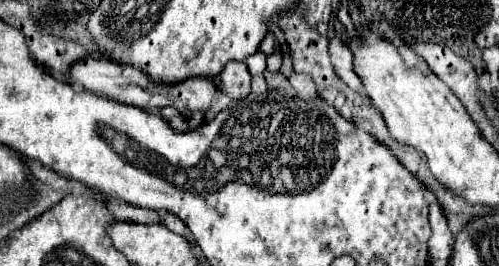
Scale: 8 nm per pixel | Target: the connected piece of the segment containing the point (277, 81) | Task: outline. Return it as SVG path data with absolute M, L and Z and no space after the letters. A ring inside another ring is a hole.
M266 70L264 72L264 75L266 77L268 85L279 90L285 97L297 97L297 92L281 73L272 73Z

